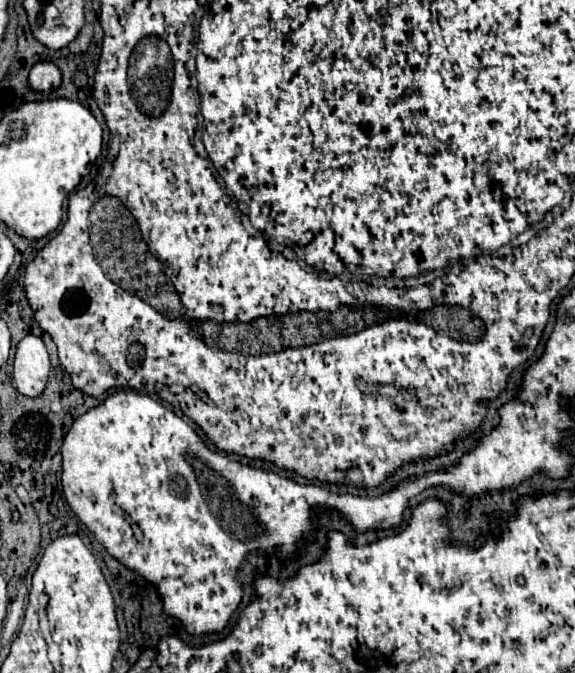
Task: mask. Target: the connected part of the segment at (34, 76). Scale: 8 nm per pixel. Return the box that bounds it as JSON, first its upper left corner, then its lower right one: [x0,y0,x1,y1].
[29,63,61,91]

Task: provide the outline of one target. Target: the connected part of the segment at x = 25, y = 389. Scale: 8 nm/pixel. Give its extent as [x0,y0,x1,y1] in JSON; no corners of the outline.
[13,335,49,397]

